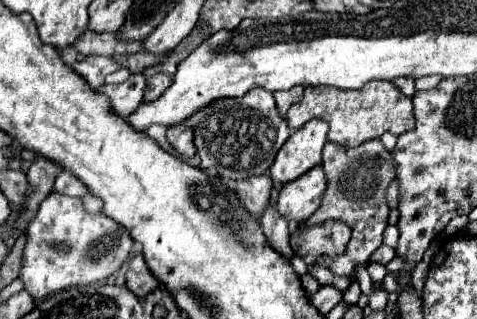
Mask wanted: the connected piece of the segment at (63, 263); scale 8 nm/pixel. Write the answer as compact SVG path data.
M51 192L27 228L19 280L35 302L39 302L67 286L91 284L109 278L127 260L131 246L133 240L121 224L101 212L89 214L81 198Z

